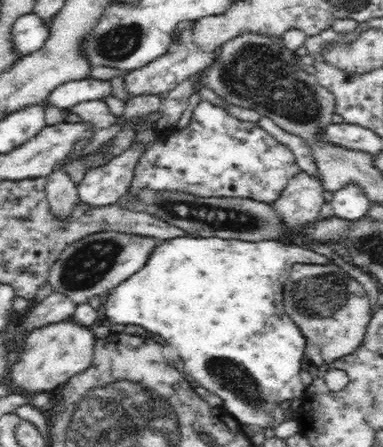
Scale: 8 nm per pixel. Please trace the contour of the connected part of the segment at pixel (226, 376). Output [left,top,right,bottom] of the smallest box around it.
[104,235,329,430]

